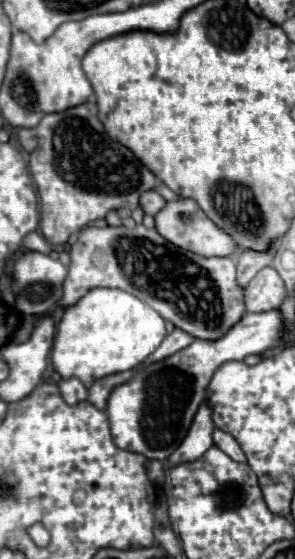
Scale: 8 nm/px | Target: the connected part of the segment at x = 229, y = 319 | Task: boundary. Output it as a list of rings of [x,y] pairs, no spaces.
[[[141,224],[135,228],[87,226],[79,232],[69,256],[69,274],[59,300],[61,308],[77,304],[97,286],[121,288],[153,306],[177,328],[203,340],[221,338],[245,314],[243,290],[237,286],[231,258],[203,258],[181,250],[167,242],[157,230],[149,230]]]

